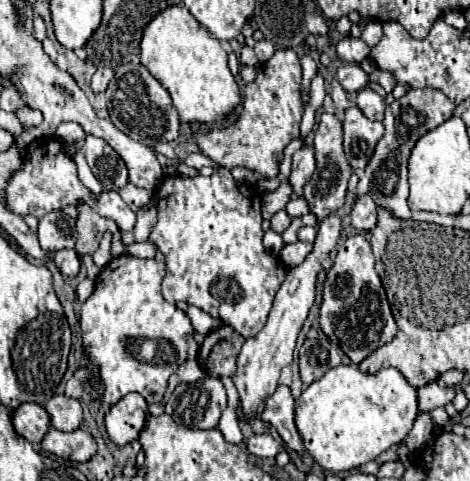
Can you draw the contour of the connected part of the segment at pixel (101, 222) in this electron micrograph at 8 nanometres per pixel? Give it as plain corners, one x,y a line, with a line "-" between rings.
79,205
79,217
77,217
77,245
75,251
79,257
85,255
93,255
99,247
101,235
105,231
114,233
119,228
111,219
103,219
99,215
95,215
95,211
91,211
91,207
87,205

